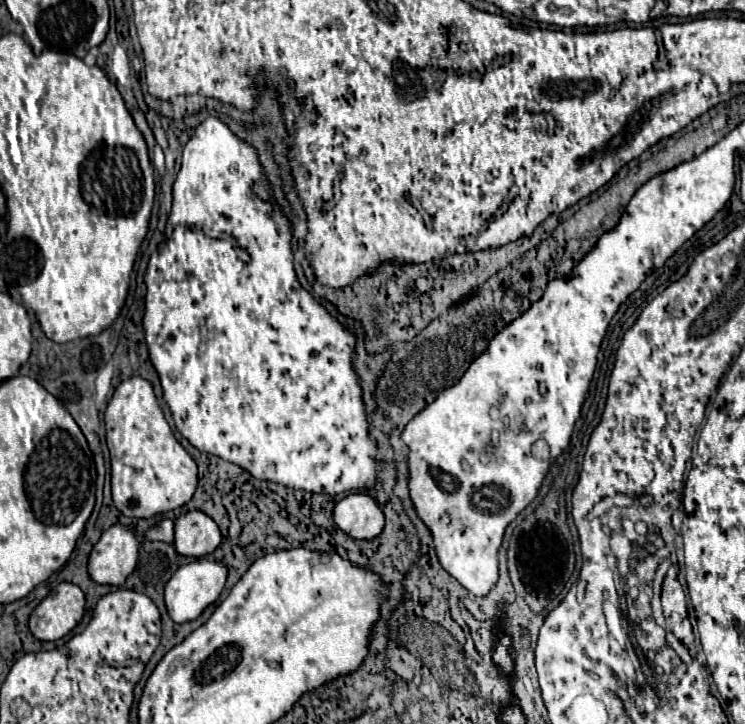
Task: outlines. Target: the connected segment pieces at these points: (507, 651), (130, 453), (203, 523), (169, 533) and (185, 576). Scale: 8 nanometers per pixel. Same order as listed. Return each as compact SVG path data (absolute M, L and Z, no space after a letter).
M509 636L499 638L499 642L495 646L495 652L493 652L493 660L497 662L497 666L501 668L501 672L505 676L511 676L513 660L511 660L511 640L509 640Z
M141 376L121 382L105 410L115 506L129 518L151 518L187 504L197 488L197 464L165 422L153 386Z
M191 510L175 520L175 548L183 556L205 556L221 544L219 526L201 510Z
M165 518L157 526L149 528L149 540L161 540L161 542L173 542L173 520Z
M195 560L191 564L181 566L165 586L165 604L173 622L181 624L195 620L209 604L213 604L219 598L225 580L227 580L227 566L217 560Z

